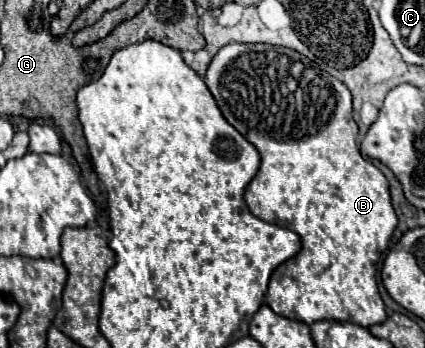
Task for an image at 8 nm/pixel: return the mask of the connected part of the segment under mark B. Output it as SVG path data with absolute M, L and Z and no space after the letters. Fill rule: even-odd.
M236 42L226 44L212 58L204 82L226 122L260 152L260 170L244 194L250 212L266 222L286 226L302 240L300 254L280 264L270 276L266 304L276 314L306 324L340 320L370 328L384 322L386 306L376 284L376 262L386 250L398 218L390 202L386 176L372 162L364 160L358 150L358 126L352 118L348 88L290 48Z

